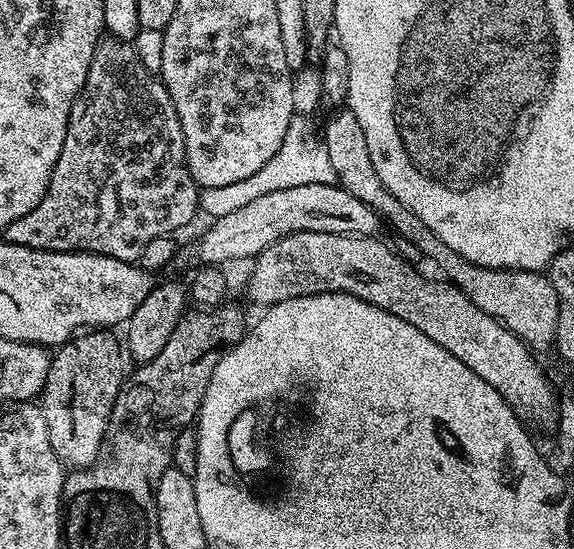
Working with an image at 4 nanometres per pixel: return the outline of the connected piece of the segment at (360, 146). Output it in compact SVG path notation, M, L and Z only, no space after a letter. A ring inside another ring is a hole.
M349 110L338 111L342 112L336 113L326 125L321 125L320 139L322 145L327 148L329 161L332 162L339 185L375 211L404 239L412 242L424 257L436 263L449 283L461 290L481 312L496 318L505 328L512 330L529 346L531 352L543 354L542 352L548 351L549 348L551 351L555 347L558 334L558 299L549 275L528 270L476 266L476 262L468 262L460 257L456 250L449 249L408 206L404 206L380 182L379 175L372 166L372 154L368 154L364 130L360 130L360 122L356 122L356 114Z

